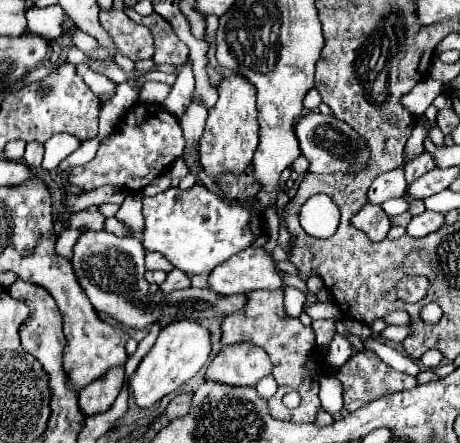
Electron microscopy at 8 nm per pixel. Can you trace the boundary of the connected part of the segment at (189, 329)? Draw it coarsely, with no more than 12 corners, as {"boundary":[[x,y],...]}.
{"boundary":[[167,324],[129,380],[141,408],[177,390],[209,360],[211,334]]}

